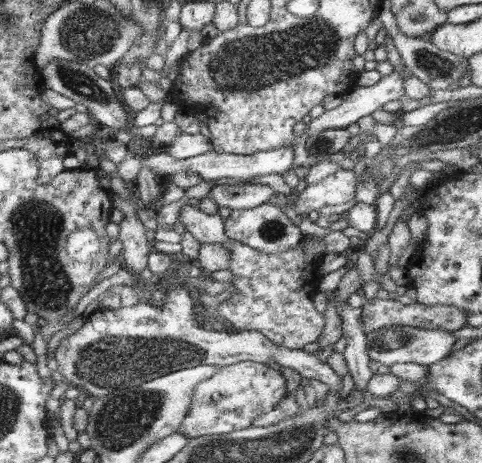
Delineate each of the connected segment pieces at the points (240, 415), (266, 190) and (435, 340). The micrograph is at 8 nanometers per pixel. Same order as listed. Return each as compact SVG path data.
M242 361L222 367L212 378L196 386L191 412L179 432L186 438L193 439L197 436L223 435L239 431L251 427L259 416L274 410L276 404L287 396L284 375L266 363Z
M242 182L236 185L216 185L207 196L220 206L232 210L248 210L268 203L277 194L270 185Z
M390 325L386 329L370 331L370 334L367 335L366 346L370 360L376 360L386 366L394 363L414 363L428 366L438 363L439 360L450 355L456 340L454 331Z

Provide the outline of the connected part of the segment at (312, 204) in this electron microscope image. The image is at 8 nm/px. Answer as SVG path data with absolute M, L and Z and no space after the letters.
M338 169L326 178L306 185L294 201L296 212L308 214L324 206L338 206L352 202L356 196L356 174L354 170Z

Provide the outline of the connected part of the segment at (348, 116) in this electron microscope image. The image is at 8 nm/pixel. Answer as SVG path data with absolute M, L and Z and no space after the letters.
M403 66L400 71L394 70L389 76L384 76L381 80L374 84L374 86L360 86L354 88L352 91L348 91L342 97L342 103L336 108L326 109L322 115L313 118L307 125L305 132L301 136L308 136L307 140L315 138L321 132L330 129L346 129L350 124L358 122L360 118L364 116L370 116L372 112L376 112L378 108L381 108L386 102L400 100L405 95L404 80L405 76L410 76L411 73Z

